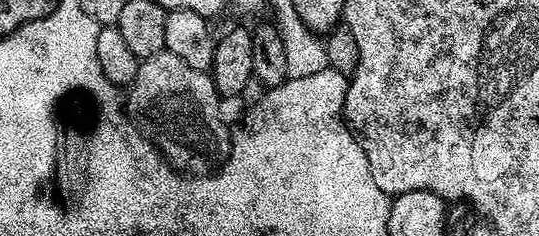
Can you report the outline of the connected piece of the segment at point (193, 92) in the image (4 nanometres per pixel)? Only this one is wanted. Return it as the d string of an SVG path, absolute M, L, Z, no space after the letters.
M167 50L140 61L140 69L126 92L126 111L165 160L184 174L212 174L232 150L232 133L220 117L221 97L211 75L194 70Z

